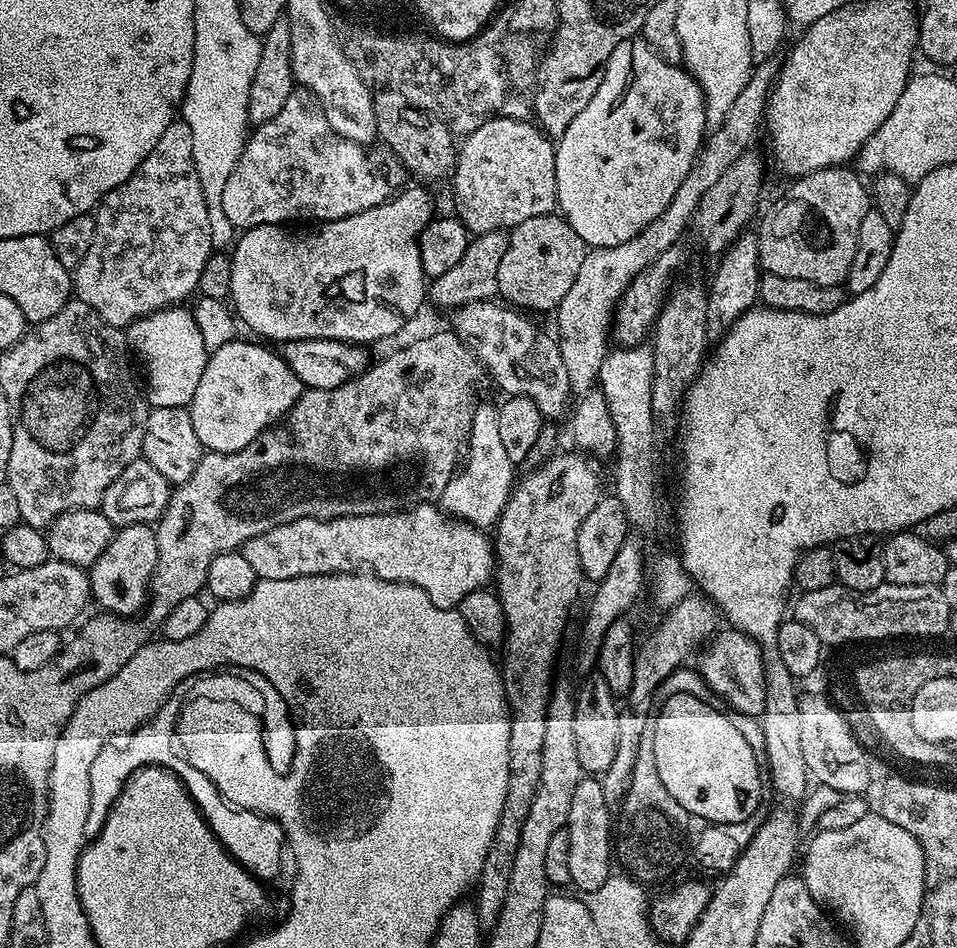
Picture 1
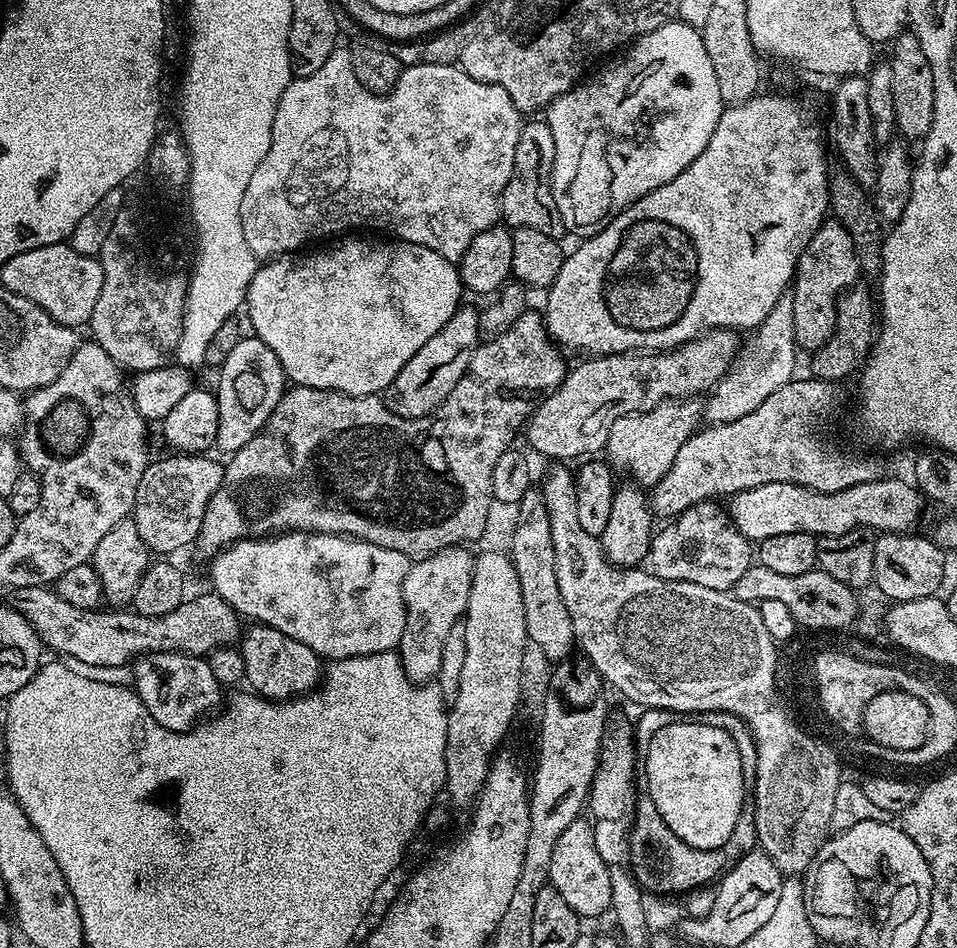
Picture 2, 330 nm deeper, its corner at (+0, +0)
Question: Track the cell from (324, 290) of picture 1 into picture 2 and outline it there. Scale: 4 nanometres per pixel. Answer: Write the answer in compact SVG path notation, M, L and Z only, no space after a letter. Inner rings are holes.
M380 238L380 241L344 240L341 244L326 249L325 252L312 252L309 256L300 255L304 254L281 254L257 267L254 278L248 287L246 297L248 316L246 315L246 320L251 331L252 328L256 331L253 332L255 339L261 340L263 344L270 346L270 350L274 350L278 362L284 368L285 377L293 385L301 388L329 388L351 396L374 396L383 393L383 388L391 389L398 370L402 370L402 366L406 366L406 362L410 362L410 358L414 358L414 354L418 350L422 350L422 346L426 346L426 342L430 342L430 338L434 338L434 334L438 334L438 330L442 330L442 326L446 326L446 322L450 322L450 318L462 304L459 267L444 257L442 253L430 250L421 244L409 244L407 240L395 238Z

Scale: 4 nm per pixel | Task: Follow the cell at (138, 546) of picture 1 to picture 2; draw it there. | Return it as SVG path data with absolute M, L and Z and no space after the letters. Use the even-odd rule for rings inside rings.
M149 652L139 657L131 669L136 695L146 710L150 710L154 722L171 732L186 732L196 727L213 711L211 708L216 703L221 703L222 686L214 674L210 674L205 657L192 656L188 652Z

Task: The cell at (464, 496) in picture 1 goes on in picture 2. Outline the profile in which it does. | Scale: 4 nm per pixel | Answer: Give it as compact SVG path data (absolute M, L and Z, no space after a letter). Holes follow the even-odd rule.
M453 546L435 552L432 556L417 559L406 574L406 626L400 639L398 655L413 682L431 681L428 679L431 676L433 679L439 673L446 637L455 624L461 623L464 613L468 611L474 556L466 549L464 546Z

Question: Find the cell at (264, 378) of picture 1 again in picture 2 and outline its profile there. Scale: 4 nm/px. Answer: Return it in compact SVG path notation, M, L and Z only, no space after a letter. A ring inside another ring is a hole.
M246 338L230 350L230 358L219 365L220 385L214 388L218 402L218 438L215 447L225 454L231 454L246 446L250 438L262 431L270 418L274 406L278 406L280 397L286 391L284 368L278 362L274 350L255 338Z

